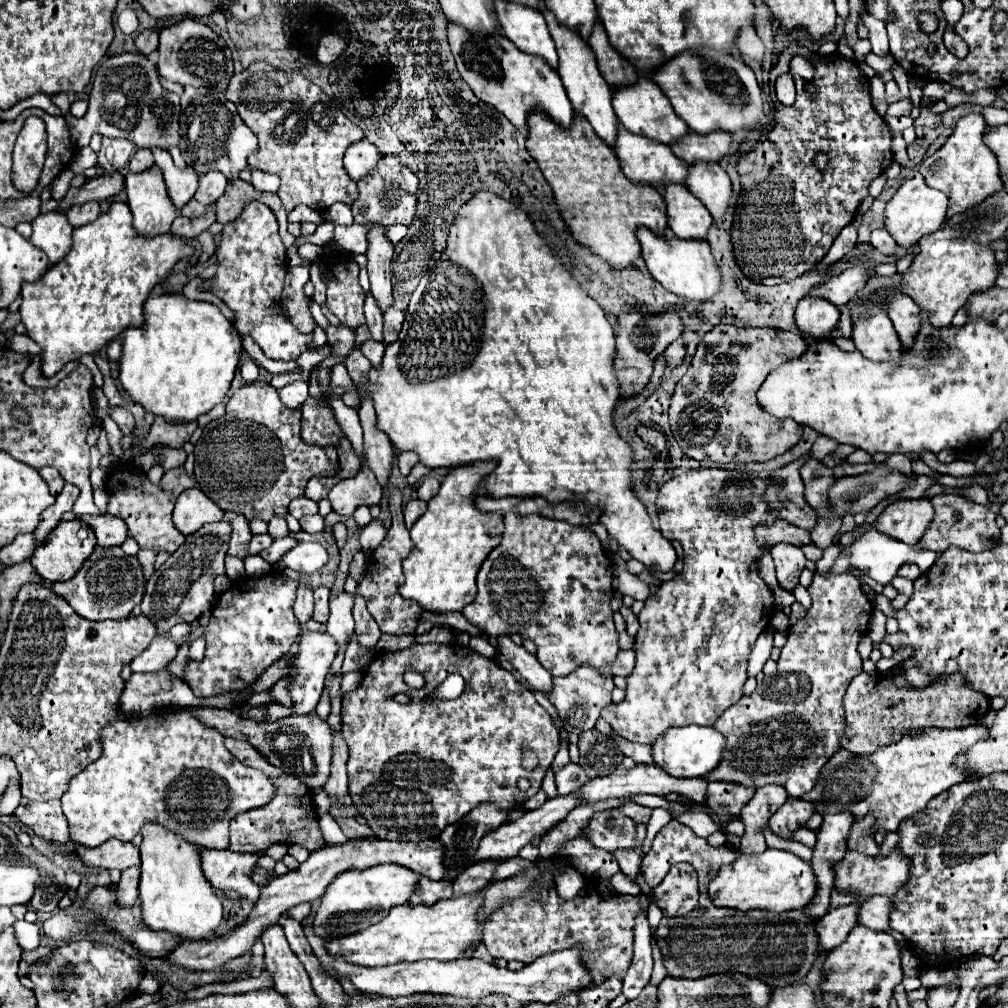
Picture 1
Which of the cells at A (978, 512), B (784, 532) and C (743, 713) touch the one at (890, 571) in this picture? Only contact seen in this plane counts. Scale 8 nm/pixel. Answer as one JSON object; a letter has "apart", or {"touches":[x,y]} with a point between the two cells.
{"A":{"touches":[927,549]},"B":"apart","C":{"touches":[838,573]}}

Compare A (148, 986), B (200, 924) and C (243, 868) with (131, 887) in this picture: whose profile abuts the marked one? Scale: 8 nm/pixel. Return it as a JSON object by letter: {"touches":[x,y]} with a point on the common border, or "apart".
{"A":"apart","B":{"touches":[138,885]},"C":"apart"}

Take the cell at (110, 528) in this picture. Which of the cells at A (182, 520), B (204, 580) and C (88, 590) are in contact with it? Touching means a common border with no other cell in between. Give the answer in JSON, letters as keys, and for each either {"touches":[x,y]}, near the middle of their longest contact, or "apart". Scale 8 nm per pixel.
{"A":"apart","B":"apart","C":{"touches":[108,546]}}

